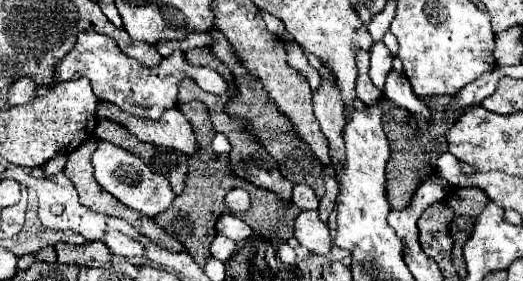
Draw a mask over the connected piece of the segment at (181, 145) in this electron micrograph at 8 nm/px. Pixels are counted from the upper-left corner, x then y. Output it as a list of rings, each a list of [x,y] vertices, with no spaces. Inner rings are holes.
[[[104,100],[98,102],[96,108],[98,108],[100,118],[108,118],[108,120],[124,126],[140,142],[176,148],[176,150],[184,152],[186,156],[194,156],[198,150],[192,126],[184,118],[184,114],[180,114],[178,108],[164,110],[160,120],[144,120],[140,116],[126,114],[118,106],[114,106],[112,102],[104,102]]]

